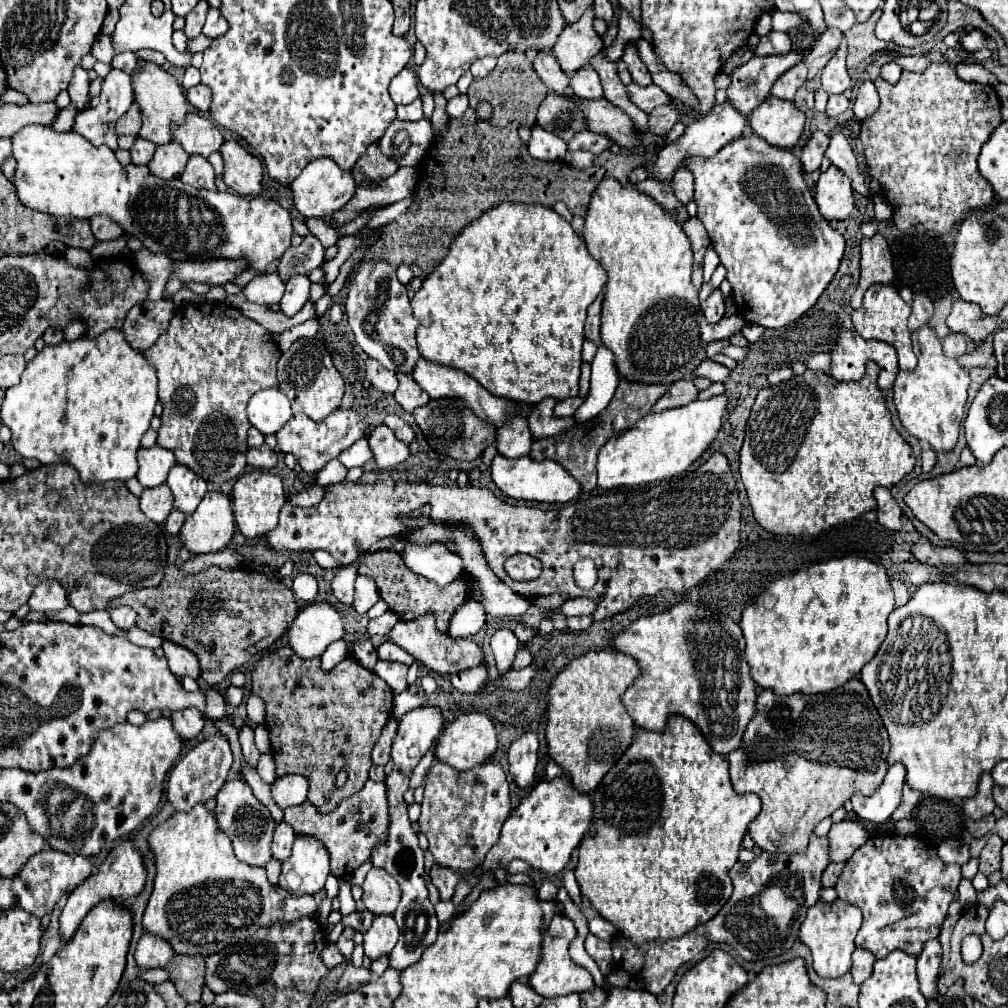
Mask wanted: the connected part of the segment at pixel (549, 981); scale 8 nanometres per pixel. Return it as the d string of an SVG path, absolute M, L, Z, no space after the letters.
M555 915L549 929L543 931L543 943L541 943L541 959L535 967L535 971L529 975L529 985L543 997L559 997L559 995L569 995L569 993L583 993L587 989L591 989L593 977L589 975L589 971L577 963L571 961L569 957L569 943L577 937L577 929L573 925L573 921L567 915Z

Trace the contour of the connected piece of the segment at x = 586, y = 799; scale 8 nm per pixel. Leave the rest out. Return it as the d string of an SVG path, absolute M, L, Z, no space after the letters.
M559 777L553 781L537 783L531 789L531 793L525 799L521 799L519 807L507 817L497 845L491 847L485 861L477 869L467 871L467 873L455 873L449 867L441 867L441 865L431 867L429 875L431 875L433 885L439 889L441 901L451 901L459 881L465 881L473 875L481 877L483 873L489 873L495 869L505 869L515 859L523 859L529 865L533 863L533 867L541 867L541 871L545 871L549 875L563 871L563 867L567 865L567 861L571 857L571 851L579 845L579 841L583 839L585 833L593 831L593 821L591 821L593 813L591 811L593 811L591 797L575 791L573 785L569 783L569 779Z

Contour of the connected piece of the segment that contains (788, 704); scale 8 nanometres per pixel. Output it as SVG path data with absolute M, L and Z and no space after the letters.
M859 677L849 679L843 687L837 687L837 691L827 691L827 693L817 693L817 695L807 695L807 697L803 693L789 695L789 697L779 697L771 689L763 689L757 697L757 703L755 703L755 715L753 715L753 719L749 721L749 725L743 733L741 749L731 751L727 755L731 783L733 783L735 793L755 793L763 801L763 811L749 825L749 835L753 837L755 845L761 847L763 851L769 851L769 853L799 853L799 851L805 851L807 849L807 839L809 839L809 835L813 833L815 825L821 819L829 817L835 809L839 809L855 791L859 791L863 795L873 795L879 789L879 783L883 781L883 775L887 771L887 761L885 761L887 751L889 751L887 729L885 729L885 725L883 725L883 721L877 713L877 707L873 705L873 701L871 701L871 697L869 697L869 693L867 693L867 689L865 689L865 685L861 683Z

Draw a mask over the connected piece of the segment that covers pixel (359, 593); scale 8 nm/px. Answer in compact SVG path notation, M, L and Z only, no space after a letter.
M359 575L355 581L355 611L357 613L367 613L375 603L379 601L379 591L375 587L375 581L371 577Z

